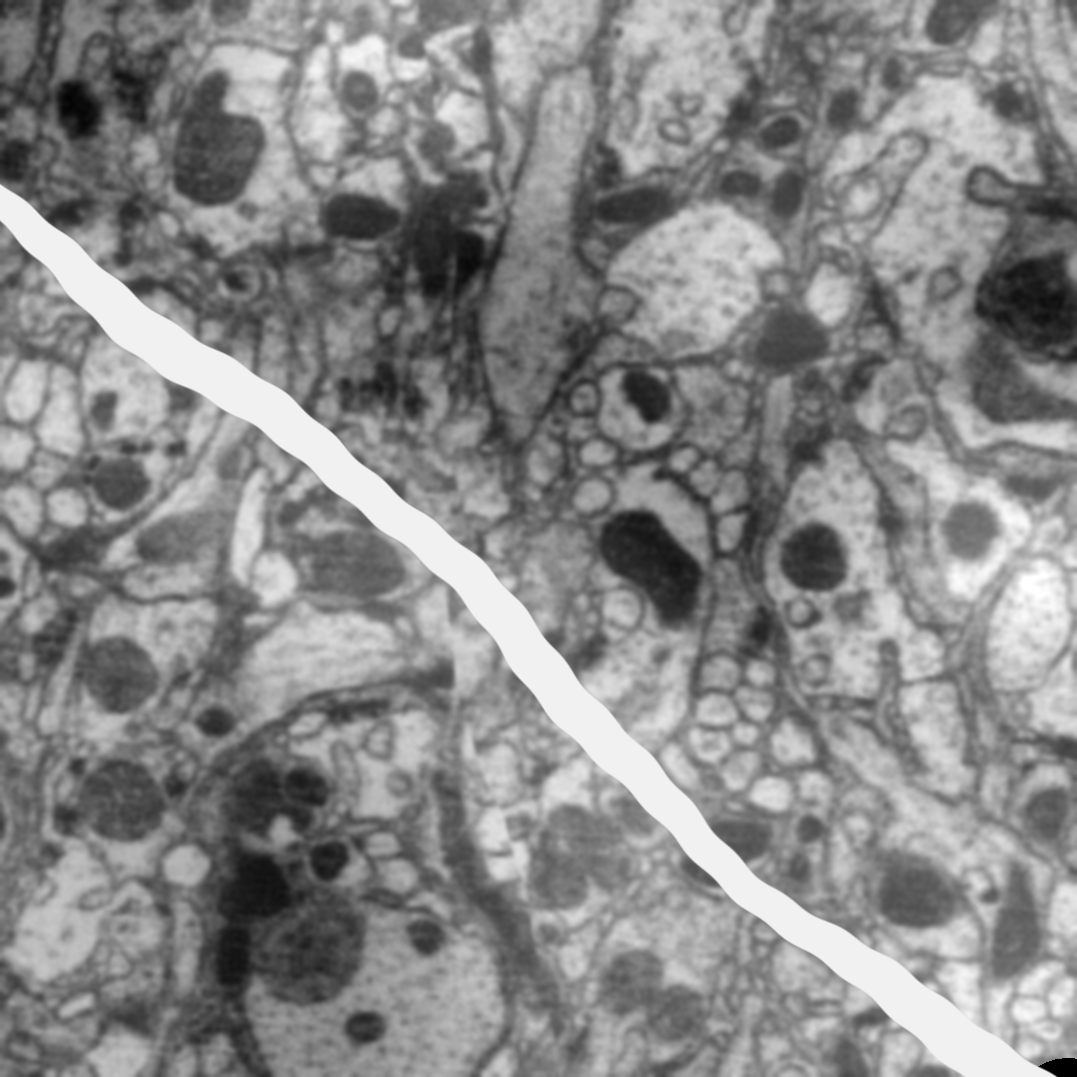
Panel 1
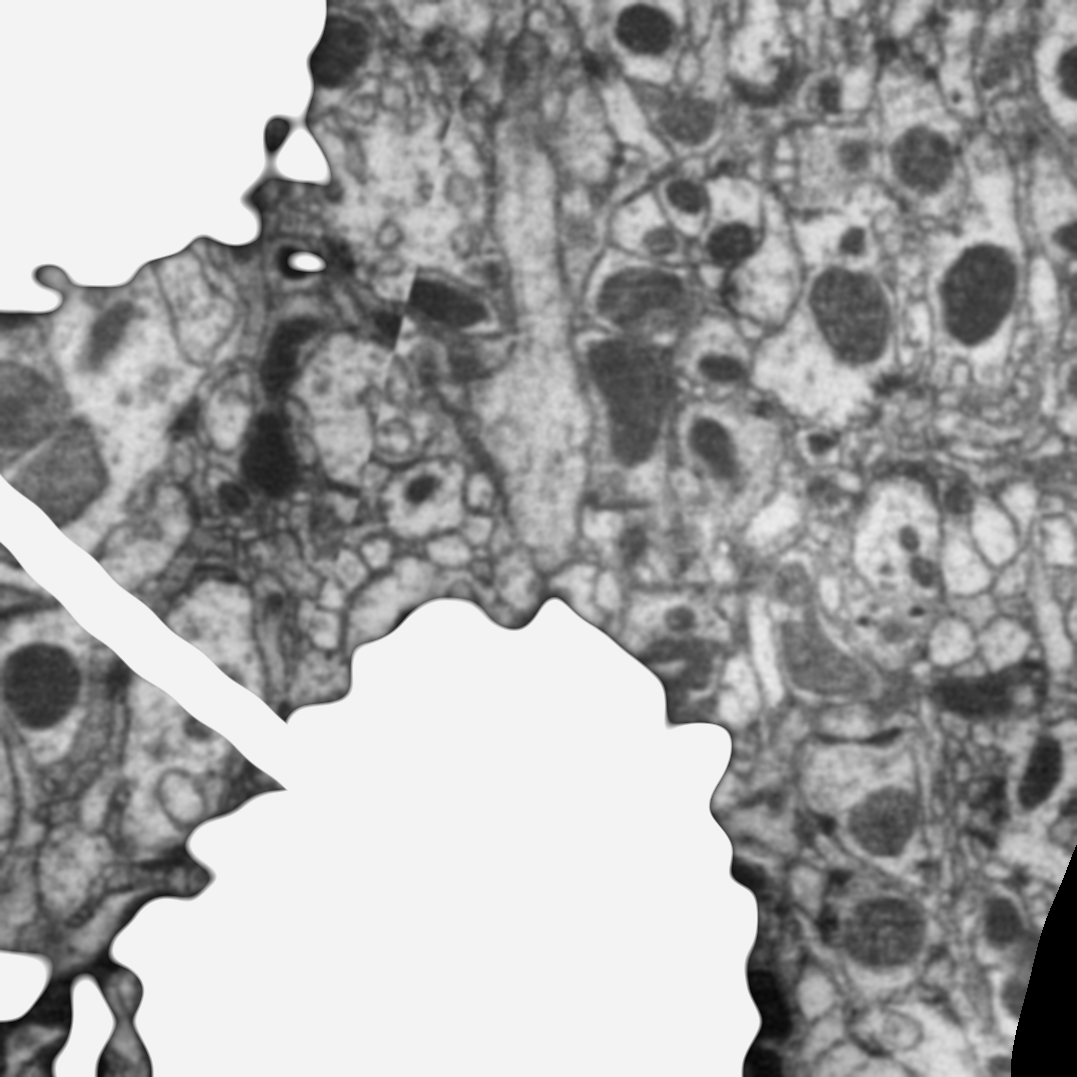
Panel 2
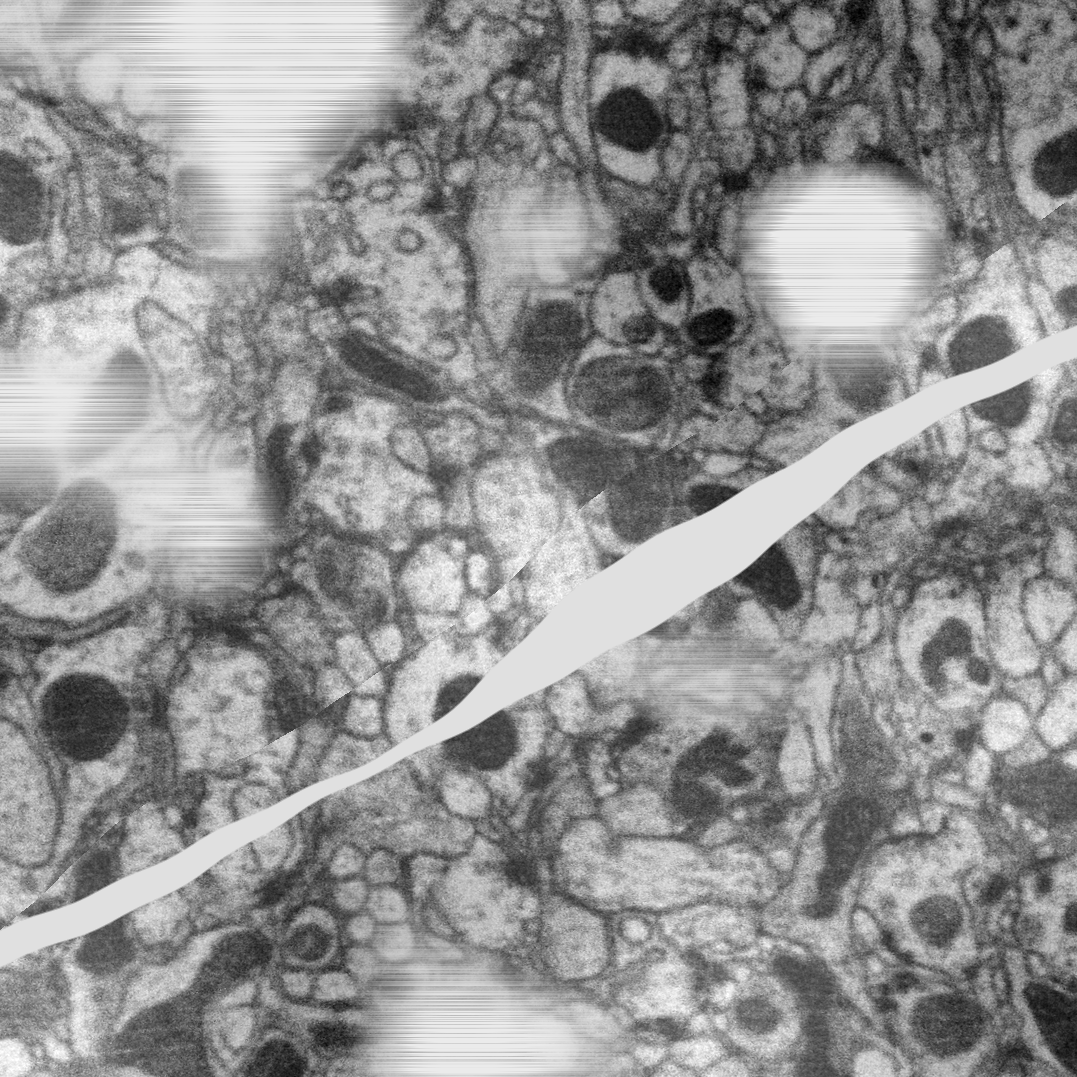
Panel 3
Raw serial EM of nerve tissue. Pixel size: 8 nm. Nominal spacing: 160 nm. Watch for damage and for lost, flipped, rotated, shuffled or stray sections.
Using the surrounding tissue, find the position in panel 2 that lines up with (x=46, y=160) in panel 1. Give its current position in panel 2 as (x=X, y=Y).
(x=1014, y=339)

